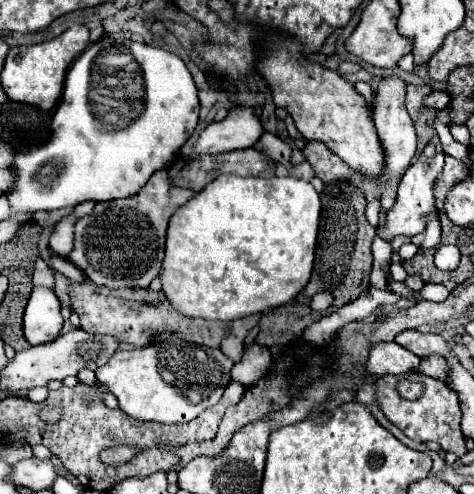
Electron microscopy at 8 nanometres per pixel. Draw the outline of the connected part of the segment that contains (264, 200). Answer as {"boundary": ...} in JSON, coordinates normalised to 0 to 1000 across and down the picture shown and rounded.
{"boundary":[[[464,356],[414,389],[359,441],[350,518],[338,547],[342,591],[380,636],[430,648],[485,652],[586,623],[612,611],[654,567],[671,453],[675,393],[646,364],[616,356]]]}

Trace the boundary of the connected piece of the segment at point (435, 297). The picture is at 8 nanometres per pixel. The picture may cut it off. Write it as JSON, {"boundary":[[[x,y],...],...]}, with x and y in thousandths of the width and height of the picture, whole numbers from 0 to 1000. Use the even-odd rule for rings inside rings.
{"boundary":[[[895,575],[895,583],[882,591],[878,607],[907,607],[907,611],[937,611],[949,599],[949,591],[932,575]]]}

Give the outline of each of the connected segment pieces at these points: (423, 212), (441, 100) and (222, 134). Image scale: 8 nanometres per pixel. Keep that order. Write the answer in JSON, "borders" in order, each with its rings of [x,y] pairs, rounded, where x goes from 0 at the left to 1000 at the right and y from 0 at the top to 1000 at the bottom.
{"borders":[[[[924,308],[903,336],[882,324],[873,336],[861,340],[861,348],[848,356],[848,368],[844,368],[844,377],[840,377],[835,421],[827,421],[827,429],[819,429],[810,457],[793,462],[793,474],[797,474],[806,486],[827,490],[835,478],[861,478],[861,482],[869,482],[869,478],[886,474],[886,470],[899,462],[903,433],[907,433],[911,425],[920,425],[920,417],[916,417],[916,368],[920,368],[932,336],[937,336],[937,312]]],[[[916,182],[907,194],[895,198],[895,211],[916,223],[937,223],[945,215],[945,206],[949,206],[949,190],[937,182]]],[[[496,211],[468,247],[447,247],[422,271],[409,308],[464,312],[485,304],[532,300],[553,271],[557,271],[557,255],[549,235],[536,227],[536,219]]]]}

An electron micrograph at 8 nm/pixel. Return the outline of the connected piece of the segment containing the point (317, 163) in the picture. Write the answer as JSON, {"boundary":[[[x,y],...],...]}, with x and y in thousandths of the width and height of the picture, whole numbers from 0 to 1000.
{"boundary":[[[650,287],[637,308],[641,308],[641,320],[658,332],[667,356],[684,372],[700,372],[713,364],[738,364],[738,356],[751,352],[743,340],[734,340],[709,312],[700,312],[675,287]]]}

